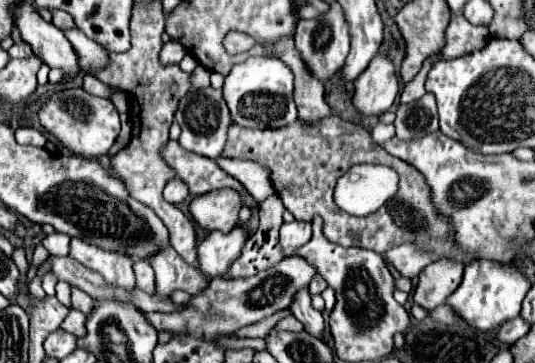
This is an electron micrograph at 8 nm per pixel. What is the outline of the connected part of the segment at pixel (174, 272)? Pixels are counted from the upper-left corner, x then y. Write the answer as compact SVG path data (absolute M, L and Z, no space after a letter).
M167 248L167 252L159 252L159 256L151 260L151 266L155 270L155 294L157 296L167 298L175 290L199 294L201 288L205 288L203 276L199 276L195 268L187 268L187 264L179 260L173 248Z

